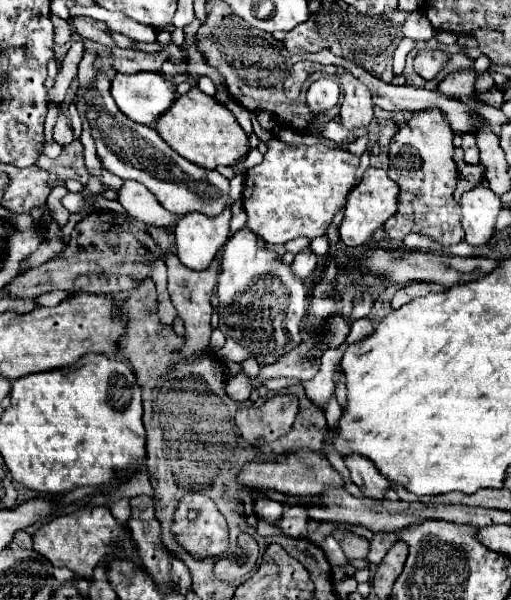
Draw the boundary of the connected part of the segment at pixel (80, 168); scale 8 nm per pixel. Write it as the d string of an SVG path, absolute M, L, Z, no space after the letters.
M75 139L73 143L63 147L63 153L57 159L41 157L37 161L37 165L47 167L49 173L53 173L55 177L59 177L63 181L75 179L82 185L86 185L89 180L89 172L85 167L85 159L83 159L83 145L79 139Z

